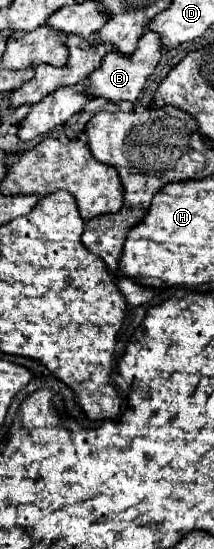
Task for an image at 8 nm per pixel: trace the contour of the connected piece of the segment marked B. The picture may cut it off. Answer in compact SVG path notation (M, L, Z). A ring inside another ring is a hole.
M145 32L141 36L141 40L137 42L137 52L133 52L129 56L123 56L119 52L109 52L103 58L101 66L89 76L89 84L87 84L87 88L83 92L87 96L91 96L91 98L105 98L105 100L109 100L113 104L123 102L123 100L135 102L135 98L139 96L147 76L155 70L159 58L161 58L161 42L159 42L159 38L153 32Z

